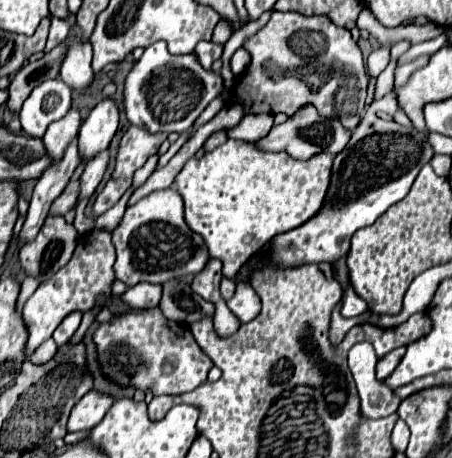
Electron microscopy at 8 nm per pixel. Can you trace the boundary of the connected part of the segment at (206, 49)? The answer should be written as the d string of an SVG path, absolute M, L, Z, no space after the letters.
M200 41L200 45L196 45L194 51L196 51L194 55L196 55L198 63L200 63L204 69L210 69L212 63L214 63L216 59L220 59L220 55L222 55L222 45L216 45L216 43L212 43L212 41Z

